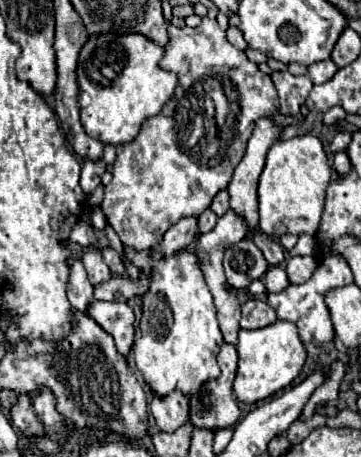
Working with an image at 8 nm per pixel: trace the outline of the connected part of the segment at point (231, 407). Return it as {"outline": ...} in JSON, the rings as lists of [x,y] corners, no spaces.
{"outline":[[[222,343],[220,345],[220,353],[218,353],[218,365],[222,369],[220,377],[204,383],[204,387],[196,393],[190,395],[190,423],[196,427],[204,427],[204,429],[222,429],[222,427],[232,427],[236,425],[238,417],[240,417],[240,409],[238,403],[234,399],[232,393],[232,383],[234,383],[234,375],[238,369],[238,353],[236,347],[232,343]]]}

